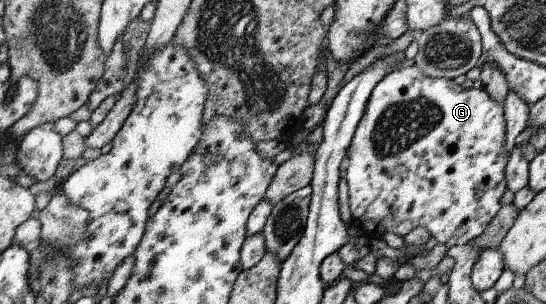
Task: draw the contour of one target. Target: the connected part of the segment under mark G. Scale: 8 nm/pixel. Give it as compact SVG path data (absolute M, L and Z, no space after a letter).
M415 65L412 67L393 70L387 73L374 87L368 98L365 112L355 129L352 141L347 149L347 172L345 178L348 184L349 208L352 221L358 226L358 232L363 239L373 240L382 238L385 232L393 232L404 237L411 232L413 228L425 226L430 232L430 236L435 238L439 244L445 244L448 247L455 245L466 245L471 239L477 238L491 219L499 212L501 208L501 196L508 184L505 180L505 171L507 170L509 154L506 151L505 135L507 134L507 124L504 115L504 107L497 101L494 101L488 92L481 88L470 89L462 88L456 84L453 79L444 79L439 77L428 77L421 72Z

